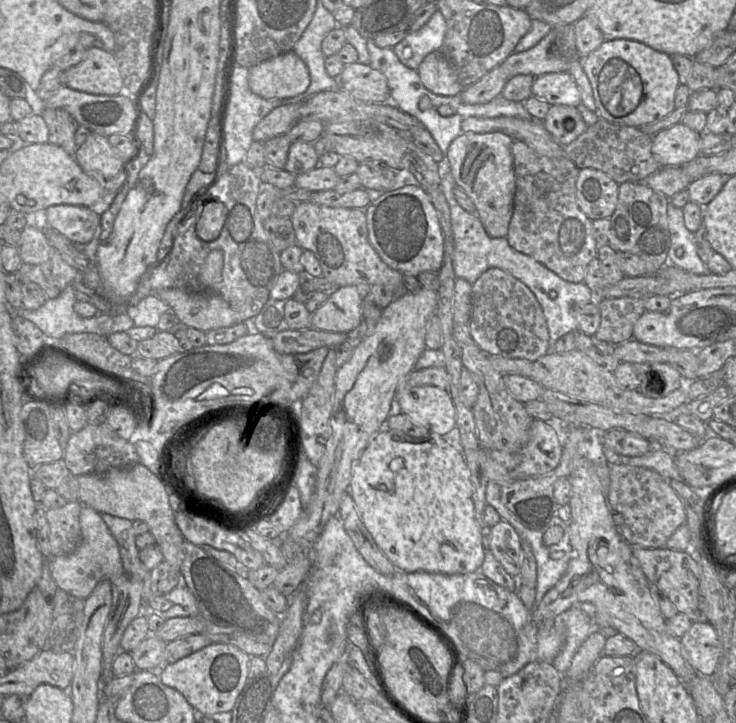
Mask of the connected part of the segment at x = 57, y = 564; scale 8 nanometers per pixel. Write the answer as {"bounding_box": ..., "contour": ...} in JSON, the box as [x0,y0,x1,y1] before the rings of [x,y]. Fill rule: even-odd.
{"bounding_box":[46,504,124,600],"contour":[[[87,504],[81,506],[80,528],[81,541],[72,553],[46,559],[49,562],[51,576],[58,589],[85,600],[101,580],[116,580],[123,576],[124,566],[116,539],[100,513]]]}

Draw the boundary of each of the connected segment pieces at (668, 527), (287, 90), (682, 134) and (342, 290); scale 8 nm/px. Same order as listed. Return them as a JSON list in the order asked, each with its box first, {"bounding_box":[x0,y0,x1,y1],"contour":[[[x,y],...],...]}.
[{"bounding_box":[606,465,686,548],"contour":[[[610,465],[610,487],[606,498],[610,509],[623,515],[624,524],[619,527],[619,532],[631,547],[664,548],[677,528],[686,522],[685,509],[677,493],[659,473],[645,467]]]},{"bounding_box":[249,50,309,99],"contour":[[[292,50],[249,68],[249,88],[264,99],[294,97],[305,92],[309,84],[309,70]]]},{"bounding_box":[652,123,702,167],"contour":[[[678,123],[653,136],[652,154],[662,167],[682,166],[701,153],[702,134]]]},{"bounding_box":[311,285,364,332],"contour":[[[348,285],[334,288],[329,292],[326,301],[311,313],[311,326],[329,332],[350,332],[360,323],[363,298],[364,289],[357,286]]]}]

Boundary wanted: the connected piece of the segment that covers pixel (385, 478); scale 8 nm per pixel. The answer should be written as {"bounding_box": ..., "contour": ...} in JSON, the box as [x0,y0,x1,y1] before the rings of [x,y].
{"bounding_box":[349,429,485,574],"contour":[[[391,429],[376,433],[353,468],[349,492],[376,544],[399,571],[468,574],[483,564],[485,550],[475,521],[470,470],[463,453],[443,436],[414,438]]]}

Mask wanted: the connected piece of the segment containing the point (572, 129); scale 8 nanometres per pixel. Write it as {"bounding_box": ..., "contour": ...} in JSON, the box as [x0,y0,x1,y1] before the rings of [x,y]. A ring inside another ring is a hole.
{"bounding_box":[543,104,588,146],"contour":[[[559,104],[549,106],[543,124],[562,146],[575,140],[588,126],[577,107]]]}

